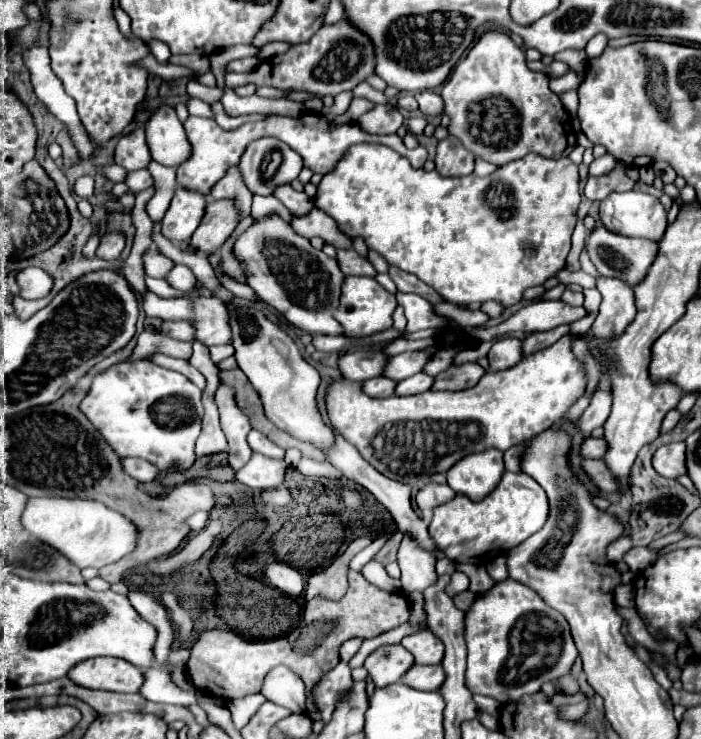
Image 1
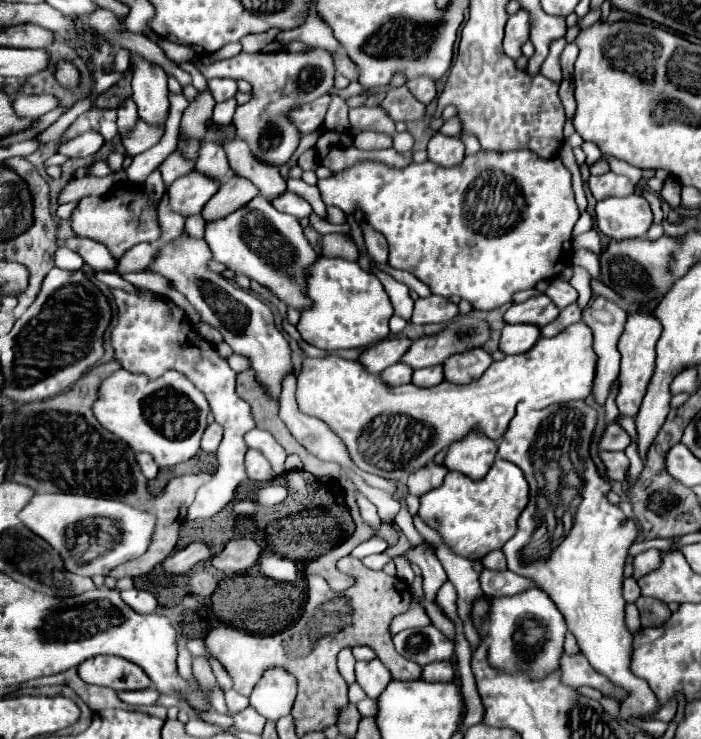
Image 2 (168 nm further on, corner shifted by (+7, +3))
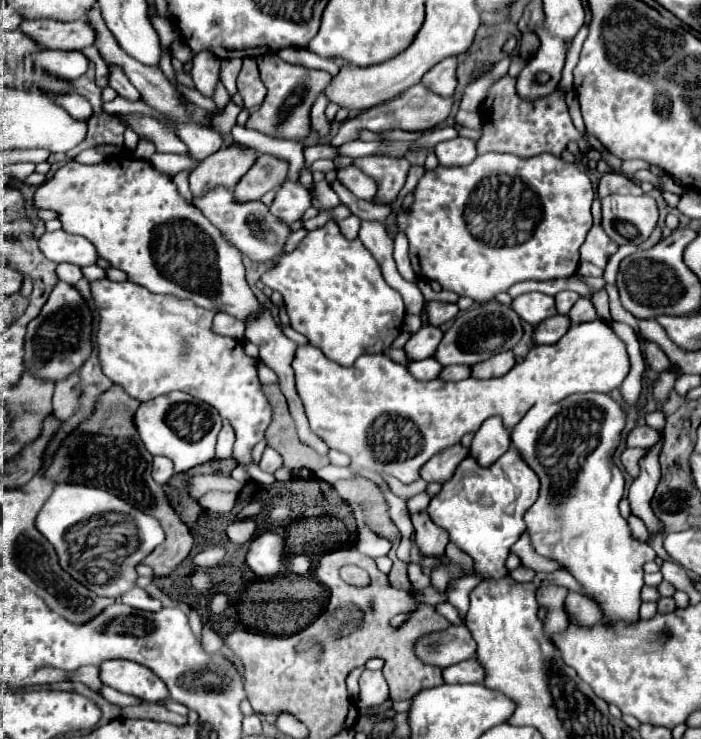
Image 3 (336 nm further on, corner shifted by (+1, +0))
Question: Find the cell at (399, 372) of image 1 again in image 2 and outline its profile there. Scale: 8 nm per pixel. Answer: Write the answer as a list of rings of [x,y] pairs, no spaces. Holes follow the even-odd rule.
[[[457,316],[453,322],[447,324],[447,328],[443,332],[439,332],[435,336],[425,336],[425,338],[415,340],[409,346],[409,352],[405,352],[405,356],[401,356],[401,362],[409,364],[413,370],[435,366],[435,364],[441,364],[451,354],[467,352],[471,348],[481,346],[487,338],[489,338],[489,328],[487,328],[485,320],[479,320],[479,318],[473,318],[473,316]]]

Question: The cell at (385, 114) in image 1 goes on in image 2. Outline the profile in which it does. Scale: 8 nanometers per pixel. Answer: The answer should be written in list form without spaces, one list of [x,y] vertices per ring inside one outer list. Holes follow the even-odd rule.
[[[361,106],[349,110],[349,122],[351,130],[359,132],[383,132],[389,136],[395,132],[395,122],[389,120],[389,114],[381,106]]]

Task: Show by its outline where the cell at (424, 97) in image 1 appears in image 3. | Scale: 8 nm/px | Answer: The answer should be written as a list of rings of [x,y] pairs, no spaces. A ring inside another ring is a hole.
[[[447,57],[447,59],[439,61],[435,67],[429,69],[423,75],[421,83],[427,89],[435,91],[437,95],[449,97],[449,95],[453,95],[453,91],[457,87],[457,75],[455,75],[455,71],[457,71],[457,57]]]

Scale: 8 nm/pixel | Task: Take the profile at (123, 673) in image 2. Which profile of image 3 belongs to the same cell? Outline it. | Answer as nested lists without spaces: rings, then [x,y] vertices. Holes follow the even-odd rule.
[[[105,661],[101,665],[101,681],[141,701],[163,701],[169,697],[165,683],[151,669],[133,661]]]

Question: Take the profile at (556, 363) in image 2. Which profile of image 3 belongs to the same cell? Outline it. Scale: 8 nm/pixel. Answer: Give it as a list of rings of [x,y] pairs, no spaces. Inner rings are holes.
[[[601,319],[579,323],[563,335],[553,345],[537,345],[529,351],[529,355],[517,363],[507,375],[493,377],[493,379],[463,379],[457,383],[433,379],[433,381],[419,381],[415,379],[405,365],[391,361],[385,353],[381,355],[363,355],[355,361],[355,367],[341,367],[327,359],[323,351],[311,343],[299,345],[295,359],[295,387],[303,401],[307,419],[311,423],[311,431],[317,433],[331,449],[347,453],[351,457],[351,465],[359,469],[369,469],[375,473],[391,473],[401,483],[413,483],[421,475],[423,463],[427,463],[435,453],[443,451],[461,441],[465,433],[477,431],[481,423],[489,417],[503,417],[507,429],[523,419],[523,415],[533,407],[537,401],[561,401],[573,393],[611,393],[613,389],[621,387],[623,379],[629,373],[629,355],[625,343],[615,335],[615,331]]]

